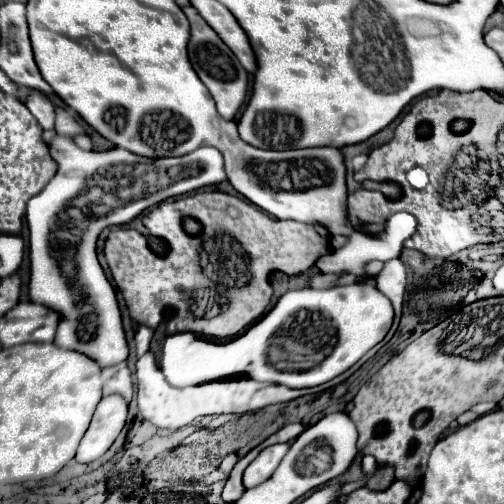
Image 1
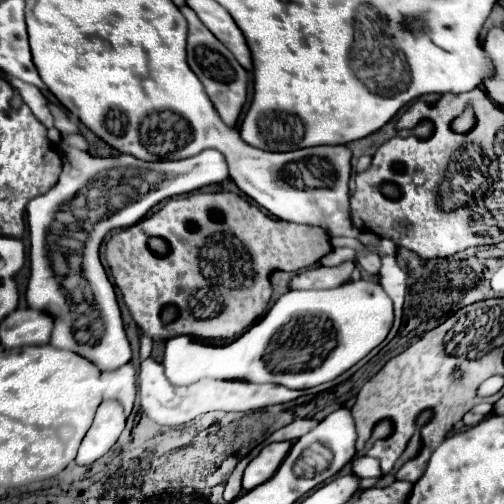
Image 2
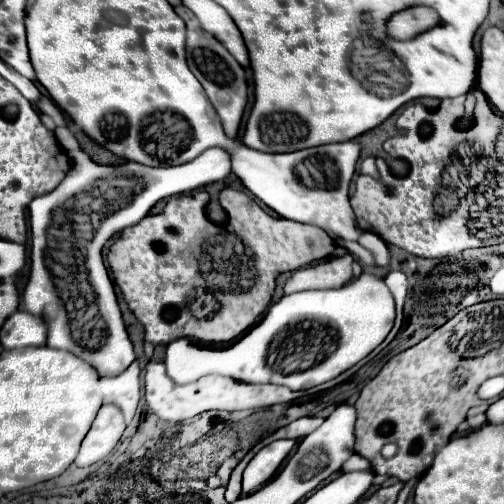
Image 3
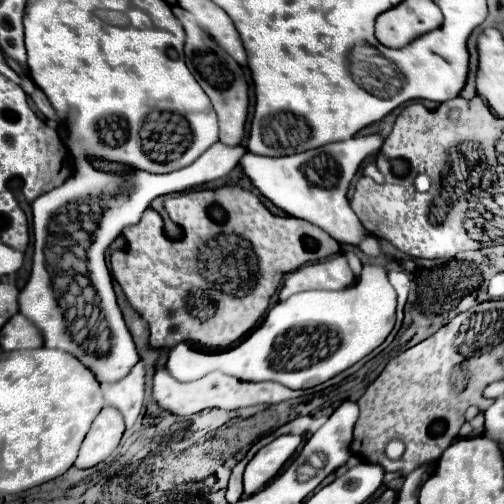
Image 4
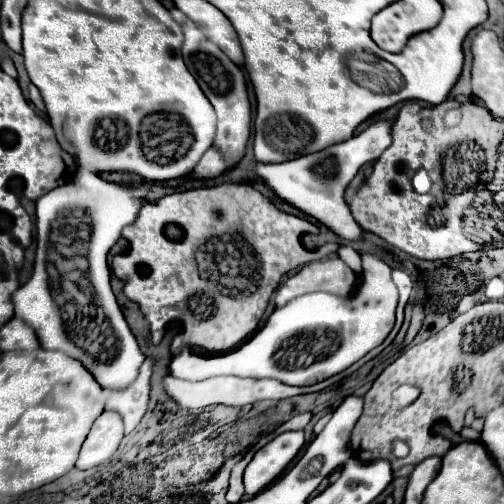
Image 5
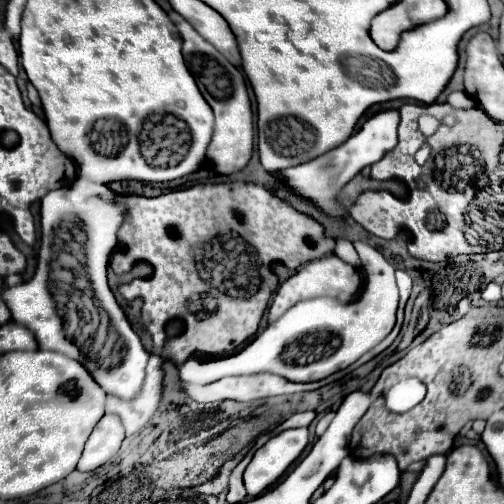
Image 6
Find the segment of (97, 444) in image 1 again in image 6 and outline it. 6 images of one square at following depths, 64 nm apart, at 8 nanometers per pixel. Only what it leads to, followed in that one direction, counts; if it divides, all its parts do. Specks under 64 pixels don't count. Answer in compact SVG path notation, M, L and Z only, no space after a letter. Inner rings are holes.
M106 414L92 430L84 446L84 454L78 462L78 470L92 472L102 464L106 464L110 458L116 456L122 440L124 440L124 426L120 418L114 414Z

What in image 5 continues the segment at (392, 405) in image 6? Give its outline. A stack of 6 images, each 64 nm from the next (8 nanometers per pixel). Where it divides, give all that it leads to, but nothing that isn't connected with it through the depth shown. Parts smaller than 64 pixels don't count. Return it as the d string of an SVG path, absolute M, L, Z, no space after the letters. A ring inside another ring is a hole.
M404 384L398 388L398 394L394 396L394 406L398 408L406 408L408 404L412 404L414 398L420 396L420 390L418 386L412 386L412 384Z

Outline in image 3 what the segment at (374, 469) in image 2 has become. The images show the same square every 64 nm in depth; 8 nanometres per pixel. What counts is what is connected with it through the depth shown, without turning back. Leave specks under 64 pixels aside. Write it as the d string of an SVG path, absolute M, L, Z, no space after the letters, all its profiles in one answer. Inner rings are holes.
M353 454L348 460L343 464L341 468L341 472L347 473L352 471L360 471L360 470L374 470L374 467L364 457L359 454Z

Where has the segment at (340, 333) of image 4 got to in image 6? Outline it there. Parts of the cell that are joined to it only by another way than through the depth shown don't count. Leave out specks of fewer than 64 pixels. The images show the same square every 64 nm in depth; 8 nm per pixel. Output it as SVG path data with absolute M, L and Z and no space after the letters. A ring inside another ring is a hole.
M358 240L356 252L366 274L366 286L360 294L360 300L354 300L350 304L340 304L332 298L304 300L292 306L284 316L270 324L240 352L208 362L190 358L184 364L178 364L180 378L190 384L212 384L224 376L272 372L292 382L312 382L354 364L362 354L372 350L392 332L398 308L398 286L394 268L376 248L366 242Z

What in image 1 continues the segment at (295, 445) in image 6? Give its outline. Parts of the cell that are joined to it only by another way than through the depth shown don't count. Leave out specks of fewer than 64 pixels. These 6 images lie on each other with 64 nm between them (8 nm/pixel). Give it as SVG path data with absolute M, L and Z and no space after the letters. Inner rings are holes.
M289 443L274 444L274 446L264 448L256 456L256 460L252 460L250 466L246 468L246 472L244 472L244 488L254 488L254 486L262 484L264 480L268 480L274 474L274 470L278 468L280 460L286 456L289 448Z

